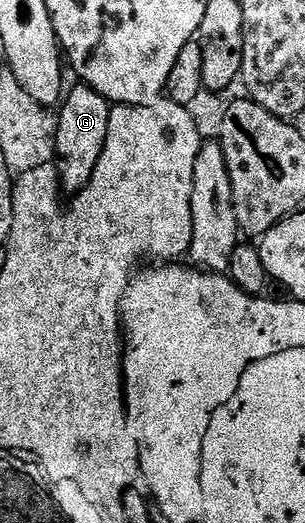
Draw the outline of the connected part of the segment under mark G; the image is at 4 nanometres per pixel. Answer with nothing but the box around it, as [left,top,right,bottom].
[54,83,110,194]

